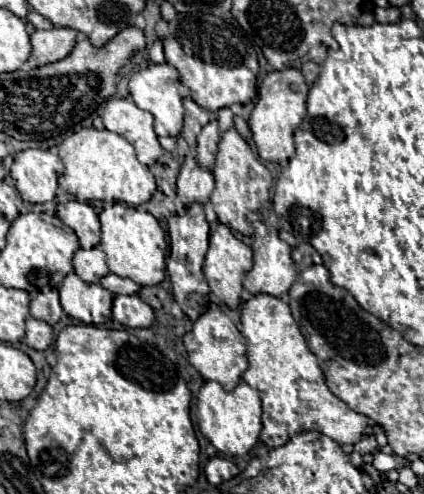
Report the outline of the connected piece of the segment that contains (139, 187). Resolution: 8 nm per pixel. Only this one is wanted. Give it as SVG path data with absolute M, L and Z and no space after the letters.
M82 127L67 136L58 145L60 159L64 161L64 173L58 185L80 201L124 201L128 205L146 203L156 191L154 175L146 165L136 159L132 143L112 131L98 131L94 127Z

